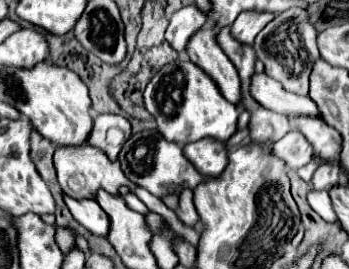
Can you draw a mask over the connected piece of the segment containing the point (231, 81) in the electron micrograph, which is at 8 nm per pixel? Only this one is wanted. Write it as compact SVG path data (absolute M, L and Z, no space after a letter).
M202 28L202 32L194 32L194 36L190 36L190 44L186 46L186 56L220 86L220 92L226 100L232 104L240 100L238 72L218 46L214 28Z

